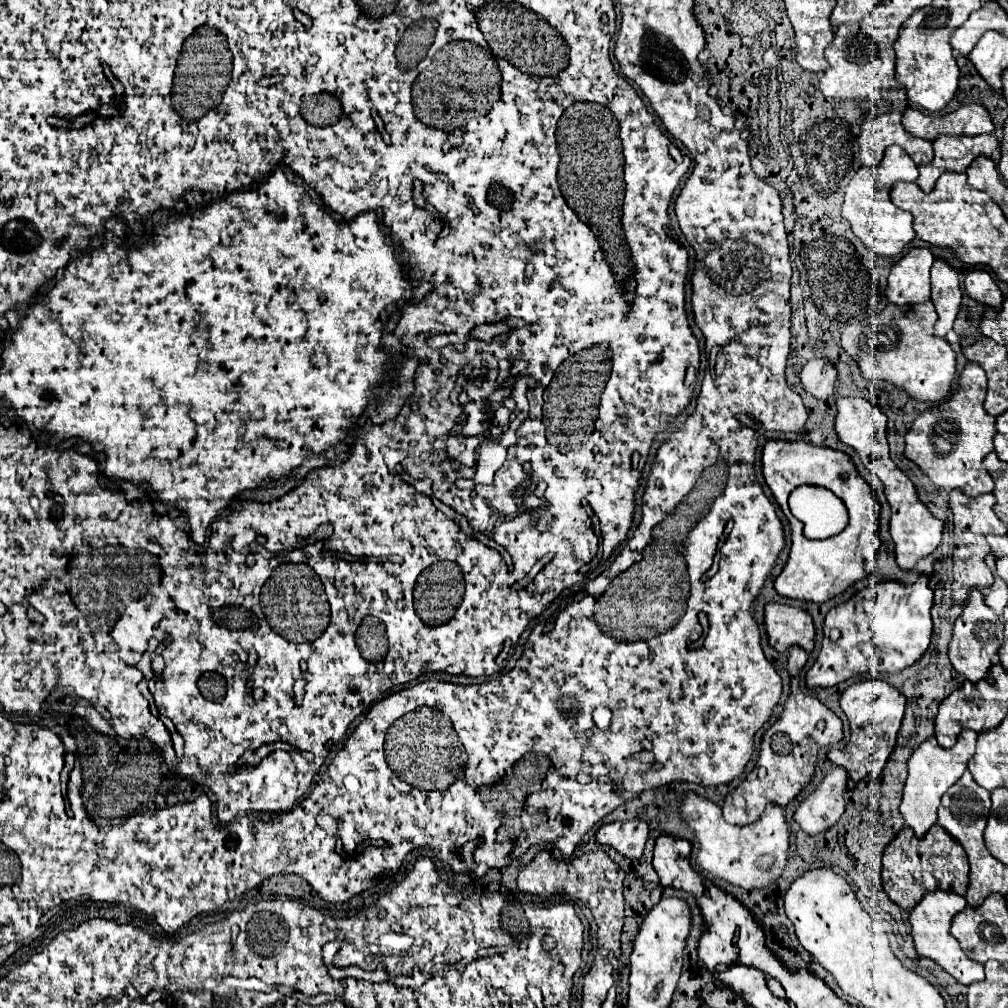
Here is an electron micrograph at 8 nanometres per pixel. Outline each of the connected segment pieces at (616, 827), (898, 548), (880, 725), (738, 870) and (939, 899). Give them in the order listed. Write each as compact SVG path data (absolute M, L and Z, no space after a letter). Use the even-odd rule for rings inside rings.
M637 818L627 822L611 822L603 824L597 830L595 838L599 844L607 844L627 858L641 858L645 842L649 838L649 826L645 820Z
M839 398L837 400L837 418L835 418L835 430L841 438L841 442L853 446L863 464L877 474L877 478L885 486L887 502L891 504L891 538L895 542L895 558L897 564L905 570L913 570L915 562L921 556L931 554L941 544L943 534L943 522L931 514L931 510L921 502L915 484L907 478L903 470L899 470L891 456L889 456L889 442L887 442L887 416L883 410L875 404L871 404L865 398Z
M863 680L857 684L851 684L841 694L841 710L845 712L849 726L851 726L851 738L845 744L843 750L829 750L827 758L843 766L849 774L847 786L853 788L859 780L863 780L867 774L879 774L895 746L895 738L903 720L905 710L905 696L887 684L885 680Z
M685 792L679 802L679 814L697 836L697 842L699 842L697 864L705 872L717 878L723 878L729 884L749 888L749 890L767 888L773 880L781 876L785 868L785 860L787 860L787 848L789 848L789 828L787 828L781 806L771 804L771 808L767 808L757 822L747 826L735 826L725 822L719 804L707 798L701 798L695 792ZM764 855L773 856L775 860L769 870L759 867L758 860Z
M943 890L925 892L923 900L911 910L909 922L911 922L911 936L915 940L919 956L935 960L941 968L945 968L951 976L955 976L961 984L967 986L971 982L985 980L985 968L983 964L977 964L975 960L967 958L959 946L959 940L951 934L951 920L961 908L965 908L965 898L955 892L943 892Z

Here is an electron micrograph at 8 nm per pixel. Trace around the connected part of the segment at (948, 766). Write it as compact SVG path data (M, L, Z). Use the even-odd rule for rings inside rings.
M963 730L957 736L957 742L953 748L941 748L939 744L925 740L909 758L909 776L905 782L903 790L903 800L901 800L901 814L903 820L909 828L915 830L919 838L927 834L927 830L937 822L937 808L941 802L941 796L947 792L949 786L953 786L961 774L967 770L967 762L975 752L977 744L977 732L973 730Z

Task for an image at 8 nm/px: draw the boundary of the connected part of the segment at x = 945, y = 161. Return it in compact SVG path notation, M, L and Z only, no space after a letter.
M977 134L977 136L937 136L933 140L935 156L929 164L919 166L917 184L923 192L931 192L933 184L945 170L965 172L967 166L977 156L993 156L999 148L999 142L993 134Z

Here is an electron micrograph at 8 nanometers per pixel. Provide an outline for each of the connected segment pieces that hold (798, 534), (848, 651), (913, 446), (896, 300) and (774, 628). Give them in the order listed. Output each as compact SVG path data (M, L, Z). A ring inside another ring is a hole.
M769 440L763 448L763 476L769 484L775 500L783 508L791 524L791 550L785 568L775 580L775 590L787 598L825 602L839 592L847 590L853 582L875 574L875 556L881 546L879 540L879 504L873 498L871 486L857 472L851 458L829 446L815 446L805 440ZM797 484L819 484L841 496L849 508L849 528L833 540L805 540L801 522L797 522L787 506L787 496Z
M921 574L915 584L881 580L870 587L875 590L873 602L855 602L855 598L849 598L827 612L823 646L819 658L807 672L809 688L835 686L859 672L867 672L869 668L879 668L881 672L899 672L925 654L933 632L929 614L933 590L927 584L927 576ZM833 628L841 630L839 640L829 638Z
M981 372L975 380L975 384L967 384L965 390L959 388L951 394L951 398L939 406L933 406L919 414L919 418L913 422L909 432L905 434L905 456L913 460L933 484L953 490L959 488L967 496L977 496L985 492L993 492L993 478L985 468L981 466L983 458L993 452L993 436L995 436L995 418L989 416L983 408L985 402L985 382L983 376L981 384Z
M909 248L909 252L893 264L891 274L889 274L889 284L887 284L887 296L889 302L893 304L917 304L917 302L925 302L931 296L931 266L933 266L933 252L929 248Z
M765 604L765 630L769 634L769 644L779 652L787 652L793 644L799 644L805 652L813 650L813 618L799 606Z

